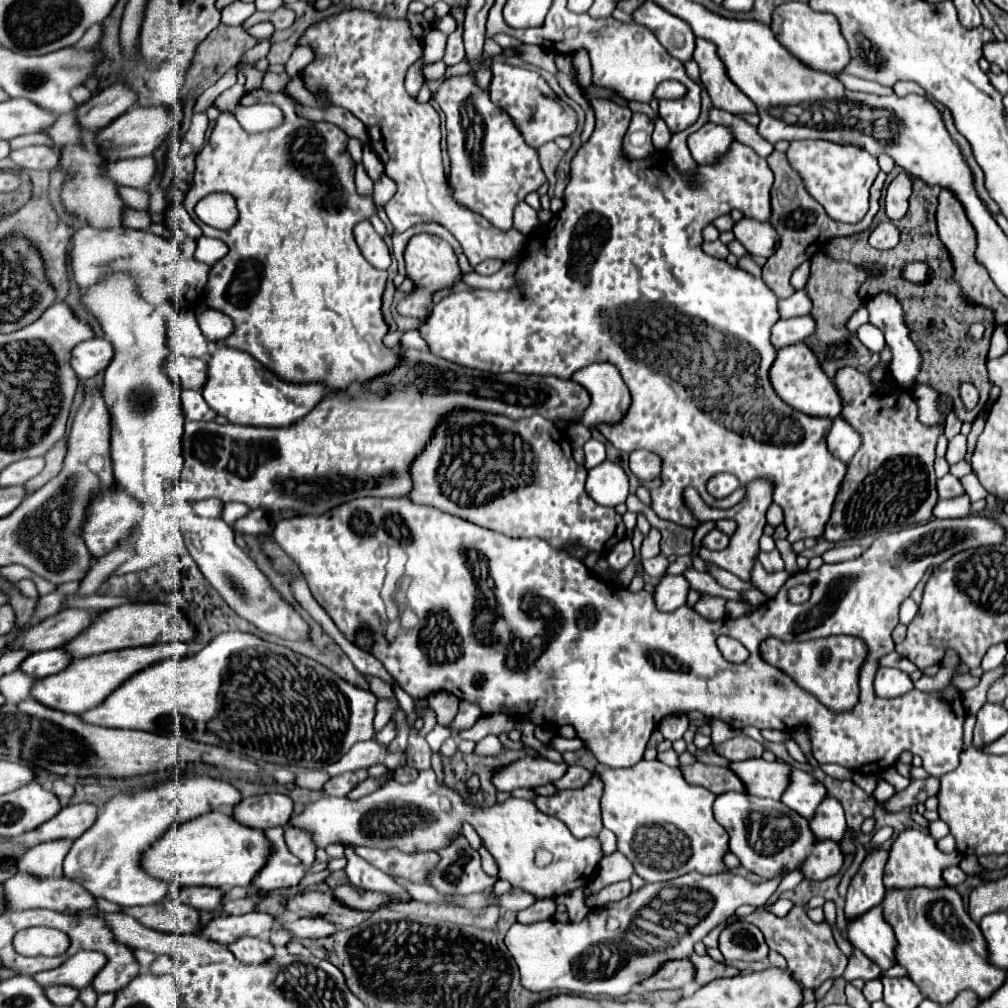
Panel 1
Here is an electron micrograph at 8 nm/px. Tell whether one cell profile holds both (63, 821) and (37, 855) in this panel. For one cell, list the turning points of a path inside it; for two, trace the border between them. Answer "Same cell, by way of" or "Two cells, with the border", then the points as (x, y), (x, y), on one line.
Two cells, with the border (25, 850), (30, 849), (32, 846), (37, 846), (42, 842), (49, 842), (50, 840), (59, 840), (60, 838), (71, 838), (73, 841)

